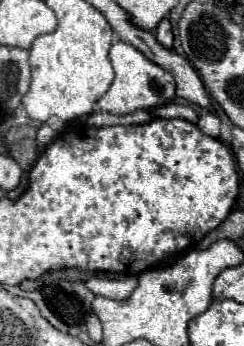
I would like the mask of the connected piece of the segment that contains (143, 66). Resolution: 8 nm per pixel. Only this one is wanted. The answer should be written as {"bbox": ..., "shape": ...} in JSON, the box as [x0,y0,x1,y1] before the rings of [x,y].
{"bbox":[98,40,176,116],"shape":[[[122,40],[114,42],[110,48],[110,62],[112,62],[116,76],[114,76],[110,90],[98,102],[100,110],[122,116],[122,114],[130,114],[136,110],[148,110],[148,108],[164,106],[176,98],[176,86],[174,86],[172,74],[166,72],[164,68],[160,68],[158,64],[154,64],[152,60],[148,60],[132,44],[122,42]]]}

